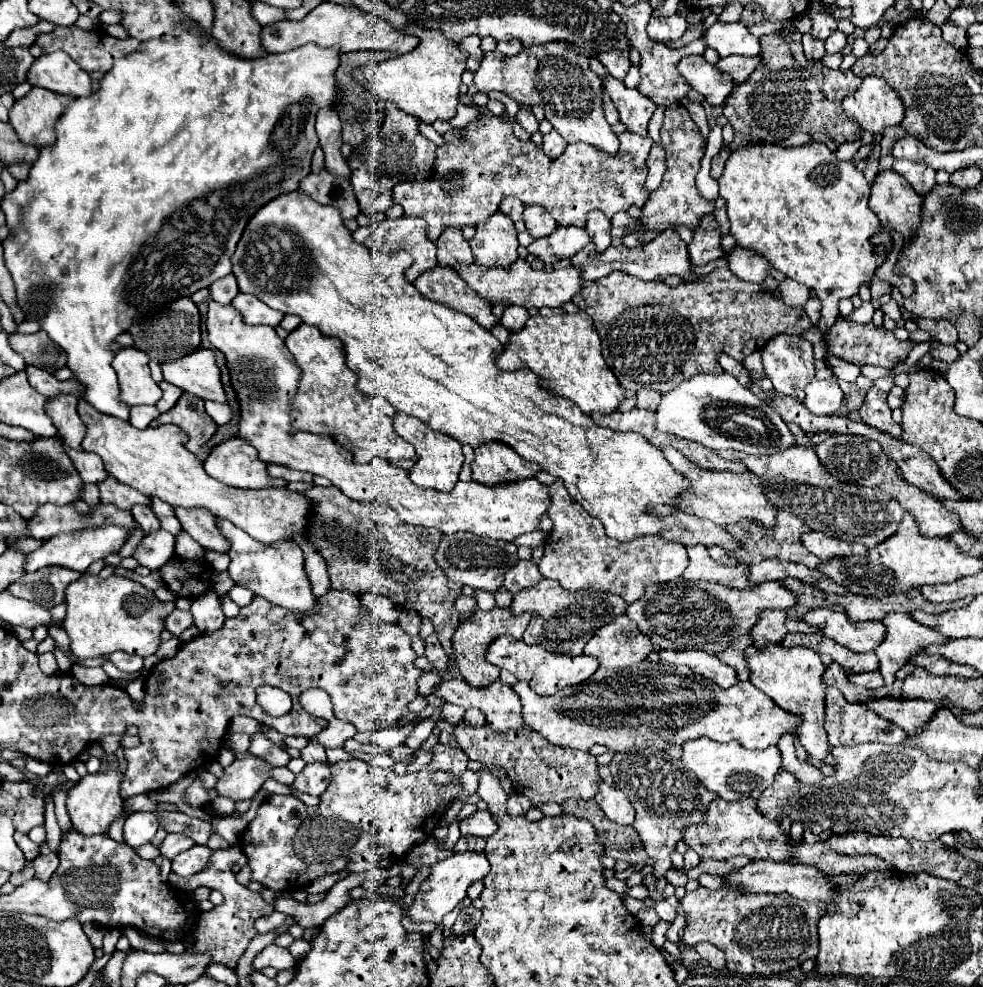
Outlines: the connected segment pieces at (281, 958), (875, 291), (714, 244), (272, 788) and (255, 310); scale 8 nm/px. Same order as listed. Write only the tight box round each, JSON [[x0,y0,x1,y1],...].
[[253,946,295,970],[871,278,891,300],[687,214,723,266],[262,778,293,795],[231,294,285,326]]

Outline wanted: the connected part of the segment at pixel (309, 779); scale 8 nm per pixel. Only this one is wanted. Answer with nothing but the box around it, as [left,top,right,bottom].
[293,762,331,796]

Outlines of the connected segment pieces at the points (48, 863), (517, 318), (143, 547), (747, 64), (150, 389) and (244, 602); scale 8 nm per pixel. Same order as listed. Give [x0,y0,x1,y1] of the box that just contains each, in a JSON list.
[[33,844,59,880],[499,306,529,332],[133,528,175,570],[715,56,759,82],[113,348,161,406],[227,586,253,608]]

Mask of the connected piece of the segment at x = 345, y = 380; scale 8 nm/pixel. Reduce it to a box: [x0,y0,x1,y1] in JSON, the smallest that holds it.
[285,324,415,464]

